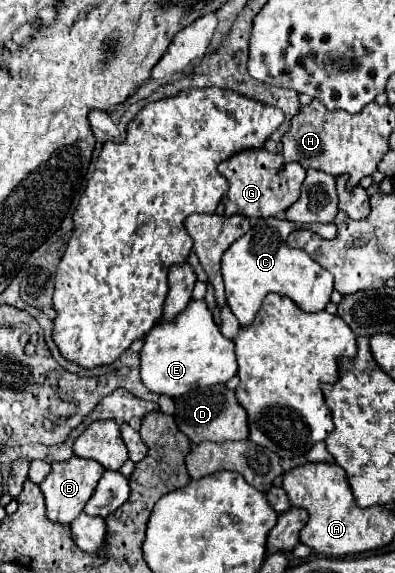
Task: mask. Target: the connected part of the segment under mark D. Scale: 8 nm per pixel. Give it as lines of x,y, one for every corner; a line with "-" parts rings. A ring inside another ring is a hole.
211,385
205,389
189,391
183,397
175,399
175,421
179,429
193,441
233,441
233,439
249,439
249,423
247,411
243,411
241,403
235,397
235,391
225,385

